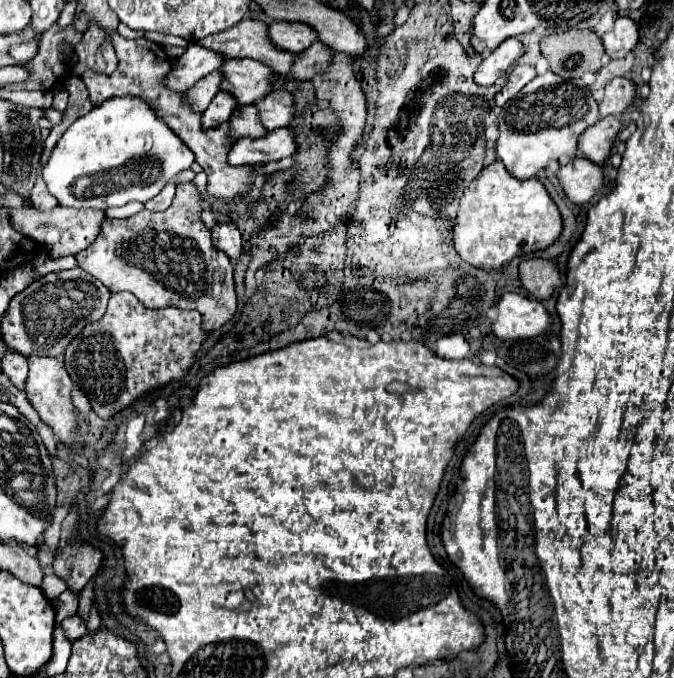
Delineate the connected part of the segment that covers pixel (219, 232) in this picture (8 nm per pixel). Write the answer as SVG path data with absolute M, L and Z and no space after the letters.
M233 222L215 226L211 236L213 236L213 246L217 250L223 250L231 258L231 262L237 262L241 258L243 240L241 240L241 232L237 230L237 226Z

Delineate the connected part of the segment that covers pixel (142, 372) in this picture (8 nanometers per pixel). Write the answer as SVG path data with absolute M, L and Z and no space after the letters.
M115 292L109 298L109 306L101 322L85 326L83 332L75 338L75 342L67 346L65 368L71 380L89 398L93 412L103 420L111 420L115 414L123 412L125 408L131 408L145 394L159 390L173 380L181 380L195 364L197 352L201 344L207 340L207 336L209 332L201 330L201 312L197 310L179 310L179 308L149 310L131 292Z

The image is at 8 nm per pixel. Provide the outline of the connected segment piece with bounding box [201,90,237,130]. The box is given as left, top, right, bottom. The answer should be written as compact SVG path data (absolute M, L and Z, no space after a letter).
M219 90L217 98L203 112L203 120L201 120L203 128L209 130L209 128L215 128L215 126L227 122L231 118L231 114L233 114L235 108L237 108L237 100L231 96L231 92Z

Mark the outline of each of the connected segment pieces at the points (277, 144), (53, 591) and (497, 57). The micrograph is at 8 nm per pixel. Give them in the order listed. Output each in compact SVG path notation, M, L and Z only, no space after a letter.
M279 128L263 138L239 138L229 152L229 164L267 164L281 158L293 156L297 152L295 132L289 128Z
M52 566L45 567L43 571L43 582L39 588L41 588L48 600L52 600L54 597L58 597L62 592L64 592L67 585L63 580L56 576Z
M507 38L497 50L493 50L477 68L475 72L475 82L489 86L495 84L497 78L505 76L511 66L525 54L525 48L521 44L521 40L517 38Z

